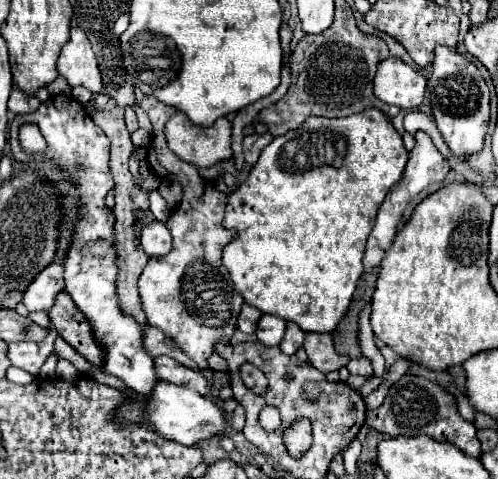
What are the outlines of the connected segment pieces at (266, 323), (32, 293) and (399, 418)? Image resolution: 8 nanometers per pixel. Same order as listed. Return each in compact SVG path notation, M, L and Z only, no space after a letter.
M263 314L259 320L255 336L265 346L279 346L281 338L285 334L285 328L287 328L287 320L279 318L275 314Z
M57 260L53 264L49 264L35 280L33 284L27 288L25 296L23 296L23 304L29 312L49 312L51 304L55 304L55 298L59 292L63 292L63 262Z
M405 374L395 386L391 386L385 402L367 412L369 428L387 434L387 436L421 436L429 434L431 438L439 438L441 442L451 442L459 450L463 450L467 456L479 458L481 456L481 444L477 440L477 428L463 420L457 412L457 406L453 402L453 396L445 392L439 384L421 378L421 376L409 376Z

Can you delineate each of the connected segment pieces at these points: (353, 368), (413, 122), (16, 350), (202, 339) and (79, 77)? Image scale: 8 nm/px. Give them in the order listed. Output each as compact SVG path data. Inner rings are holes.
M357 358L357 360L351 360L347 364L347 370L349 374L359 374L359 376L373 376L373 368L371 368L371 362L367 358Z
M419 110L407 112L407 116L405 116L405 130L407 130L411 136L417 134L419 130L425 132L425 134L429 134L429 138L435 142L437 150L439 150L445 158L451 158L451 152L449 152L447 144L443 142L443 136L439 134L439 130L437 130L437 126L435 126L435 122L433 122L431 116L427 116L427 114L419 112Z
M51 328L47 332L47 338L43 338L43 342L11 342L7 356L13 366L19 366L29 374L37 376L47 356L53 352L55 338L57 338L57 332Z
M137 90L137 104L149 114L153 124L153 140L147 154L151 168L159 178L173 178L183 184L183 200L167 222L167 228L173 236L173 248L167 256L149 258L139 278L141 306L149 326L163 330L163 334L173 338L183 348L183 352L199 364L201 370L207 370L207 358L215 352L215 344L229 344L237 328L239 310L243 306L243 296L235 292L229 272L221 264L223 246L235 238L233 232L223 228L227 196L215 190L213 184L209 184L209 192L205 192L207 182L199 178L197 168L183 162L167 148L163 128L175 110L163 106L163 102L157 98L145 96L141 90Z
M79 26L71 28L71 38L61 48L57 58L57 72L67 78L69 86L83 86L93 94L99 94L103 88L91 42Z

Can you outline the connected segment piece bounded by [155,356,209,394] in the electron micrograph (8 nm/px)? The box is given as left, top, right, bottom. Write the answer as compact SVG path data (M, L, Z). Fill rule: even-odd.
M159 356L155 358L155 370L159 374L159 378L177 384L177 386L191 386L201 394L207 394L207 378L201 372L195 372L191 368L181 366L179 362L175 362L171 356Z

